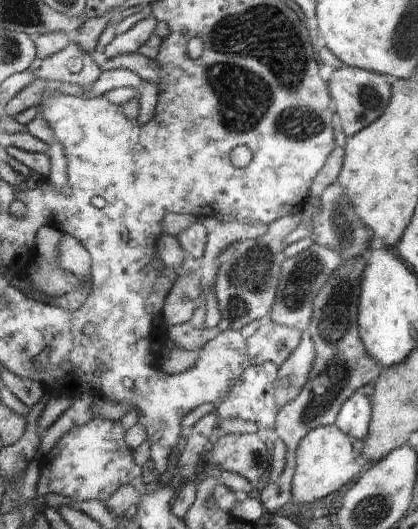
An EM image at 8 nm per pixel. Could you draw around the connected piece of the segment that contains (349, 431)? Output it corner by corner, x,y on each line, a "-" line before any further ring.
354,392
354,395
350,396
345,404
342,404
335,426
347,436
364,440
370,427
370,414
372,410
370,410
369,396

